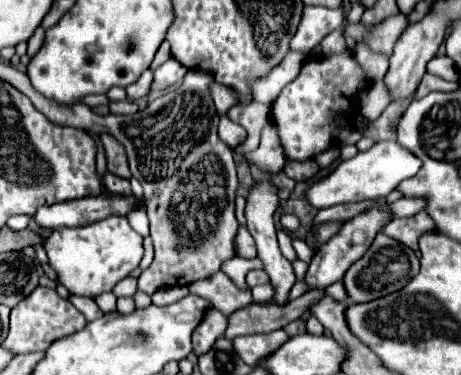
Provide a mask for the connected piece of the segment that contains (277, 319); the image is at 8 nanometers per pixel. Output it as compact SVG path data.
M309 290L297 300L287 302L285 306L259 306L259 304L249 304L229 316L229 326L225 330L225 338L237 338L237 336L247 336L247 334L257 334L257 332L273 332L283 328L287 322L297 320L303 316L313 304L317 304L325 296L323 290Z

